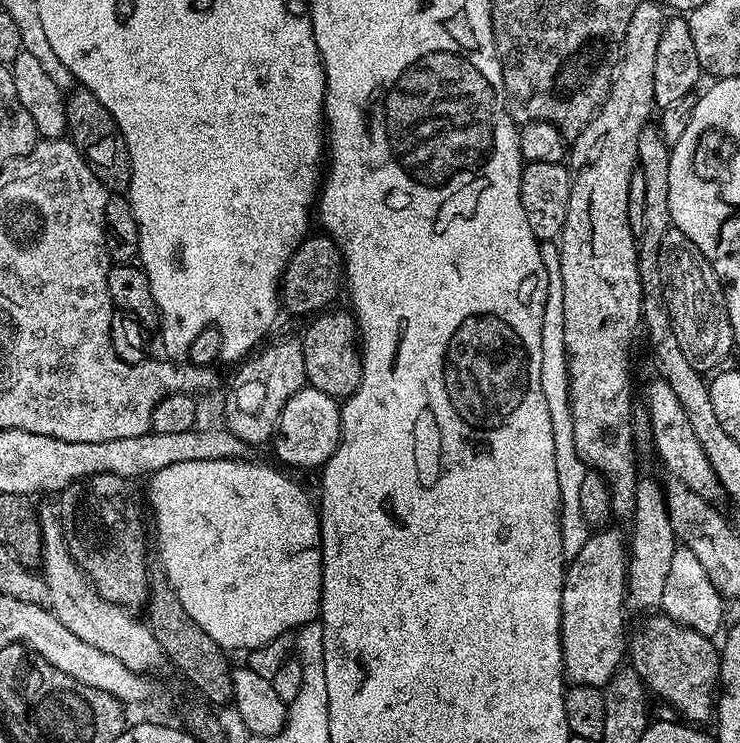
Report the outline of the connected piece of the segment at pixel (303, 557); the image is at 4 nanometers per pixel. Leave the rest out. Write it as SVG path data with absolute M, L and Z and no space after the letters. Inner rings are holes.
M252 458L242 460L215 460L214 462L174 462L174 466L166 466L162 470L152 473L148 484L148 504L152 507L152 512L156 515L156 544L154 540L154 552L160 555L160 564L164 567L162 572L163 579L174 590L174 594L178 594L178 602L182 602L186 614L190 614L190 618L194 618L194 622L198 622L198 626L202 626L202 630L206 630L206 634L210 634L210 638L214 638L214 642L220 648L231 650L231 648L244 648L243 650L251 650L262 646L266 642L270 642L274 638L278 638L283 632L292 632L302 624L309 624L311 620L317 619L320 615L320 591L322 590L322 554L320 553L320 518L318 515L317 505L287 476L287 471L281 470L279 467L271 468L268 464L255 464Z

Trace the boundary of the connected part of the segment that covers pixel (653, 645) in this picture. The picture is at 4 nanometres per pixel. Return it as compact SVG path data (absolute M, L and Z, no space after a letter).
M649 616L652 617L630 640L631 671L637 672L653 697L661 696L674 711L681 712L689 725L704 726L707 720L713 719L718 703L720 648L717 641L674 622L669 616Z

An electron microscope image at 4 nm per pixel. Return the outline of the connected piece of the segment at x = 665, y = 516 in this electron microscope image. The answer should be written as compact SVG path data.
M641 475L636 481L636 497L634 498L634 510L630 517L630 523L632 523L632 536L627 537L626 543L628 545L628 590L626 593L626 604L629 609L632 608L652 608L648 610L656 610L660 608L662 602L662 590L666 590L666 578L670 574L670 561L674 559L674 550L678 547L678 541L674 534L674 526L670 526L670 514L666 510L666 502L664 501L664 494L661 485L655 484L650 477Z

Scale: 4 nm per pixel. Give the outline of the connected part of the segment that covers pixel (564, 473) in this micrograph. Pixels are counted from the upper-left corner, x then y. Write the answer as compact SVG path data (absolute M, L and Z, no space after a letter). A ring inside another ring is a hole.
M556 240L540 241L540 253L542 254L542 266L546 266L546 274L548 275L548 285L546 286L546 306L542 310L542 394L546 398L546 407L550 409L550 426L554 429L554 462L558 465L558 490L560 491L560 529L562 530L562 550L565 557L571 558L578 554L578 550L582 550L584 541L590 535L590 529L586 518L582 518L582 506L578 506L578 493L582 487L582 478L586 478L586 474L590 471L584 459L578 454L578 450L574 446L574 418L570 410L570 390L568 389L568 351L566 350L566 330L564 329L564 307L562 306L562 270L560 269L560 245Z

